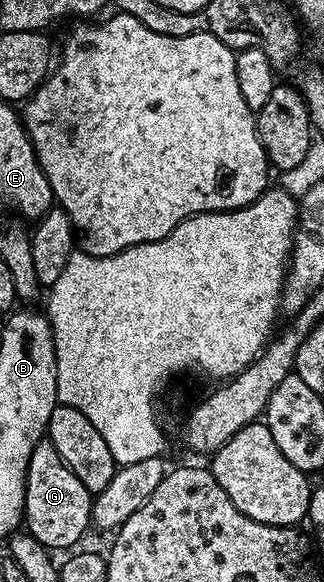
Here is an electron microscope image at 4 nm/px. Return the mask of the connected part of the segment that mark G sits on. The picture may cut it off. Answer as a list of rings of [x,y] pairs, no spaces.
[[[41,439],[32,448],[30,463],[24,480],[24,515],[22,521],[27,532],[31,533],[34,539],[38,539],[38,543],[42,543],[45,549],[49,551],[68,548],[71,550],[76,547],[71,547],[71,545],[78,544],[83,539],[84,532],[90,529],[92,525],[93,500],[93,494],[88,493],[86,487],[82,487],[78,475],[74,475],[74,471],[70,471],[70,467],[66,467],[62,455],[58,455],[58,447],[54,447],[52,441]]]

